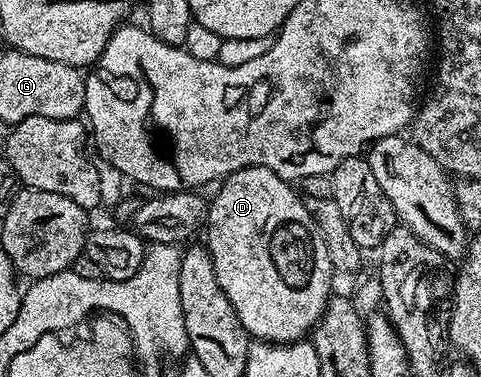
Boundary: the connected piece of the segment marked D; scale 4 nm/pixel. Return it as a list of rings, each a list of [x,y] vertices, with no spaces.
[[[242,168],[225,177],[217,188],[218,193],[214,200],[212,196],[206,209],[204,247],[210,252],[220,290],[228,294],[228,302],[232,302],[232,310],[236,310],[236,318],[240,318],[244,330],[254,340],[293,344],[303,339],[324,314],[332,295],[330,283],[336,279],[328,258],[328,246],[324,246],[324,238],[320,238],[320,230],[310,217],[303,197],[295,189],[294,193],[287,181],[267,168]]]

